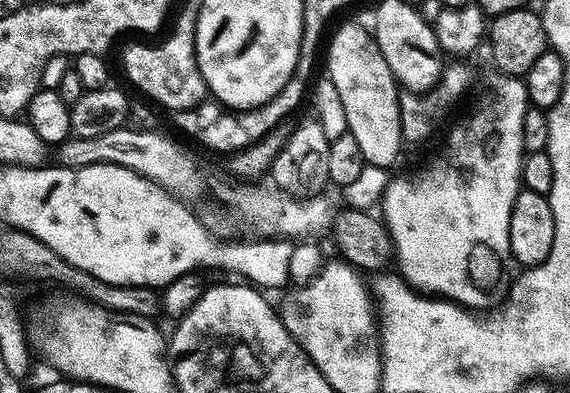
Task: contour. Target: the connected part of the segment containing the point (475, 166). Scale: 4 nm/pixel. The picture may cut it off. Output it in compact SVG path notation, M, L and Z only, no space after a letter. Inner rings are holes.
M506 75L498 80L502 81L495 83L490 102L451 131L446 141L446 157L436 158L427 169L411 177L395 176L380 202L381 216L394 243L396 265L398 261L406 284L475 311L489 310L504 293L506 261L510 257L506 152L510 145L521 146L524 115L528 108L526 82L522 77Z

